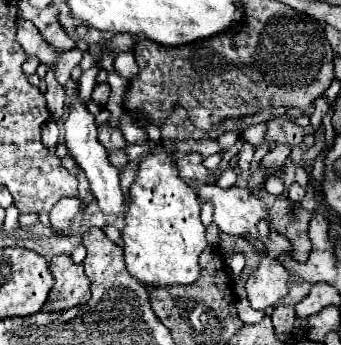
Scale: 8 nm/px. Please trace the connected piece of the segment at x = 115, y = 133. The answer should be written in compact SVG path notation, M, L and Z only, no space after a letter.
M104 124L104 126L100 126L100 144L106 150L124 150L128 142L124 140L124 136L122 136L120 130Z

